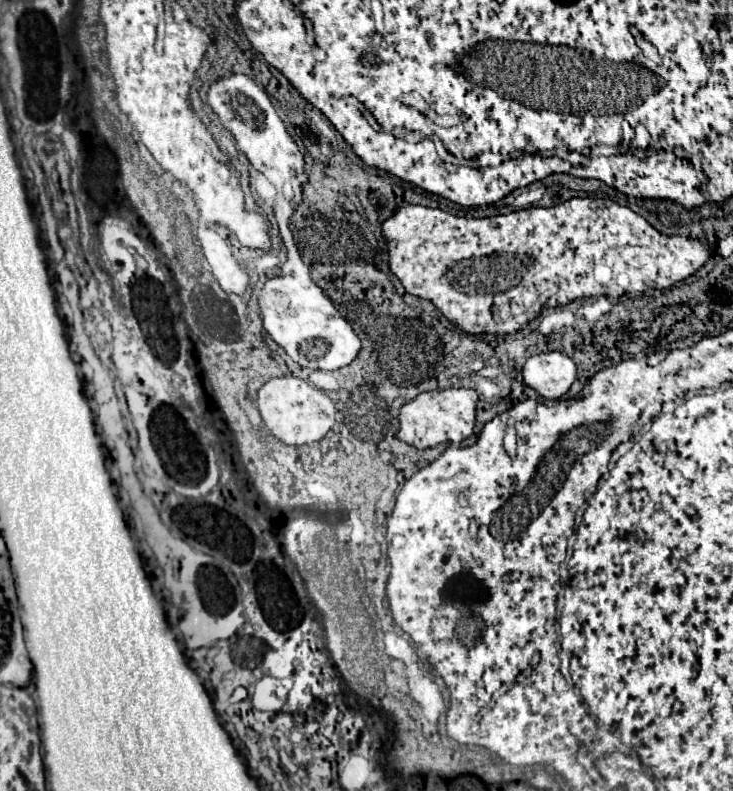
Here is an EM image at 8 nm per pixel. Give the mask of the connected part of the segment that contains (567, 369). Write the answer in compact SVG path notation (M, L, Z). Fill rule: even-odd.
M559 351L533 355L523 365L523 381L545 399L563 397L575 381L577 367L571 357Z

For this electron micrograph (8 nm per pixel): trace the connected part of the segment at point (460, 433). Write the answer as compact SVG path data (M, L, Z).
M429 391L421 393L413 401L405 403L399 411L399 431L397 437L413 445L417 449L429 449L439 443L453 443L459 445L463 439L473 435L475 427L475 407L477 407L477 393L475 391Z

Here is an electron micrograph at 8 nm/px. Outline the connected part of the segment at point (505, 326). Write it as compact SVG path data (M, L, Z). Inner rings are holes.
M585 197L585 199L569 199L561 205L555 207L529 207L521 211L513 211L507 215L497 215L497 217L487 217L487 219L473 219L473 217L457 217L449 215L441 209L431 209L425 205L413 205L413 203L403 203L399 205L389 219L381 223L381 233L387 241L387 255L389 255L389 269L393 275L401 281L407 293L415 297L429 299L453 325L461 327L465 333L471 335L481 335L481 333L517 333L521 331L531 319L535 319L543 307L557 307L557 305L569 305L575 299L591 297L591 295L607 295L607 297L621 297L625 293L641 293L649 289L665 289L671 287L685 279L687 275L693 275L697 269L703 267L703 263L709 259L709 245L703 241L687 239L687 237L667 237L653 229L641 215L633 213L627 207L617 205L611 199L595 199L595 197Z

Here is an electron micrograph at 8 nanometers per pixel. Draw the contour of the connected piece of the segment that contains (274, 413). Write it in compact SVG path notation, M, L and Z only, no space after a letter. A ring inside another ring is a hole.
M281 377L281 379L267 381L259 389L257 407L259 407L261 419L267 425L267 429L271 431L271 435L291 447L311 445L311 443L323 439L335 423L333 401L321 389L315 389L307 381L297 379L297 377Z

